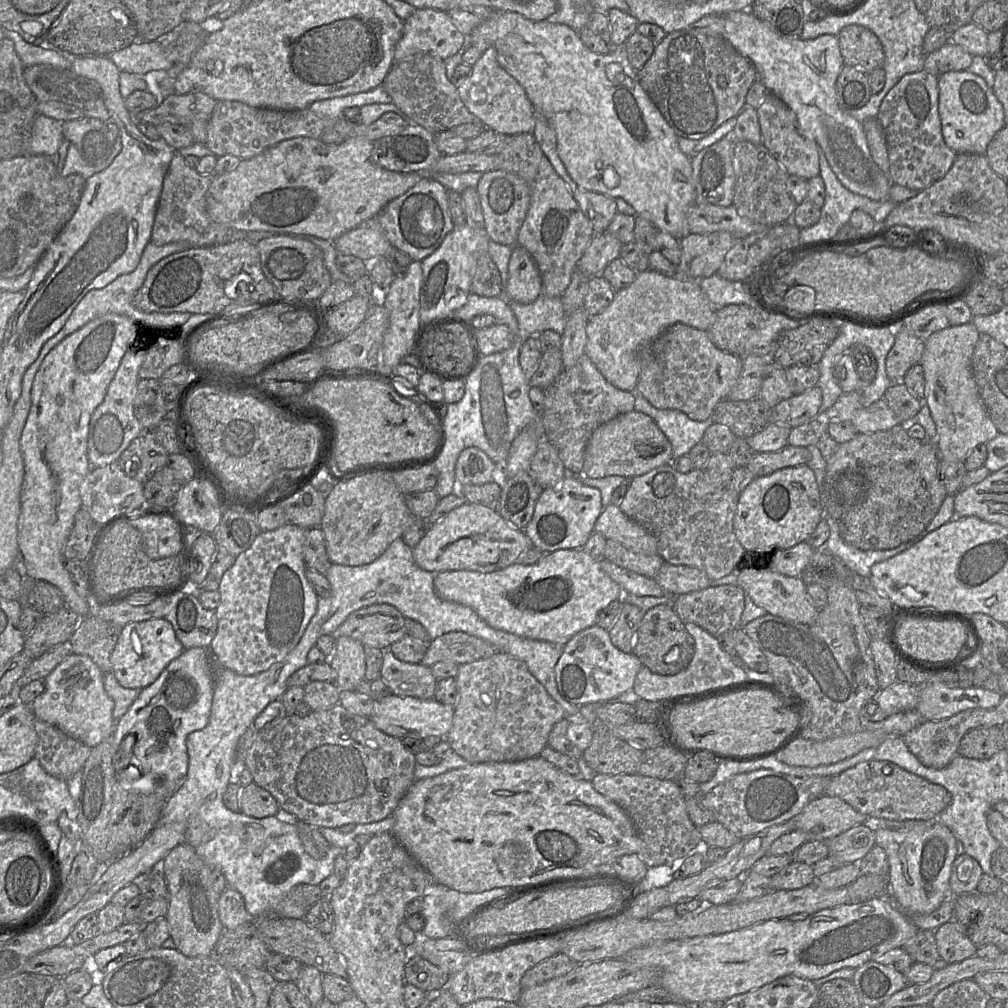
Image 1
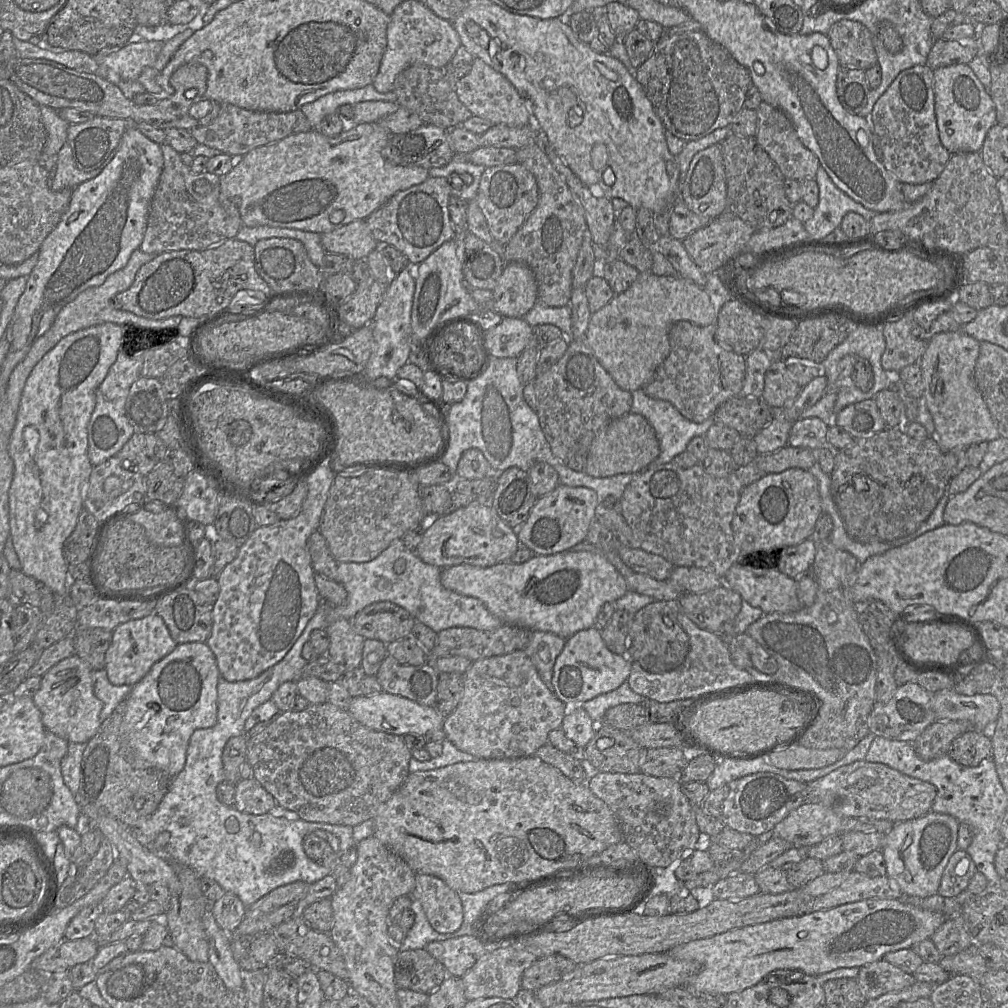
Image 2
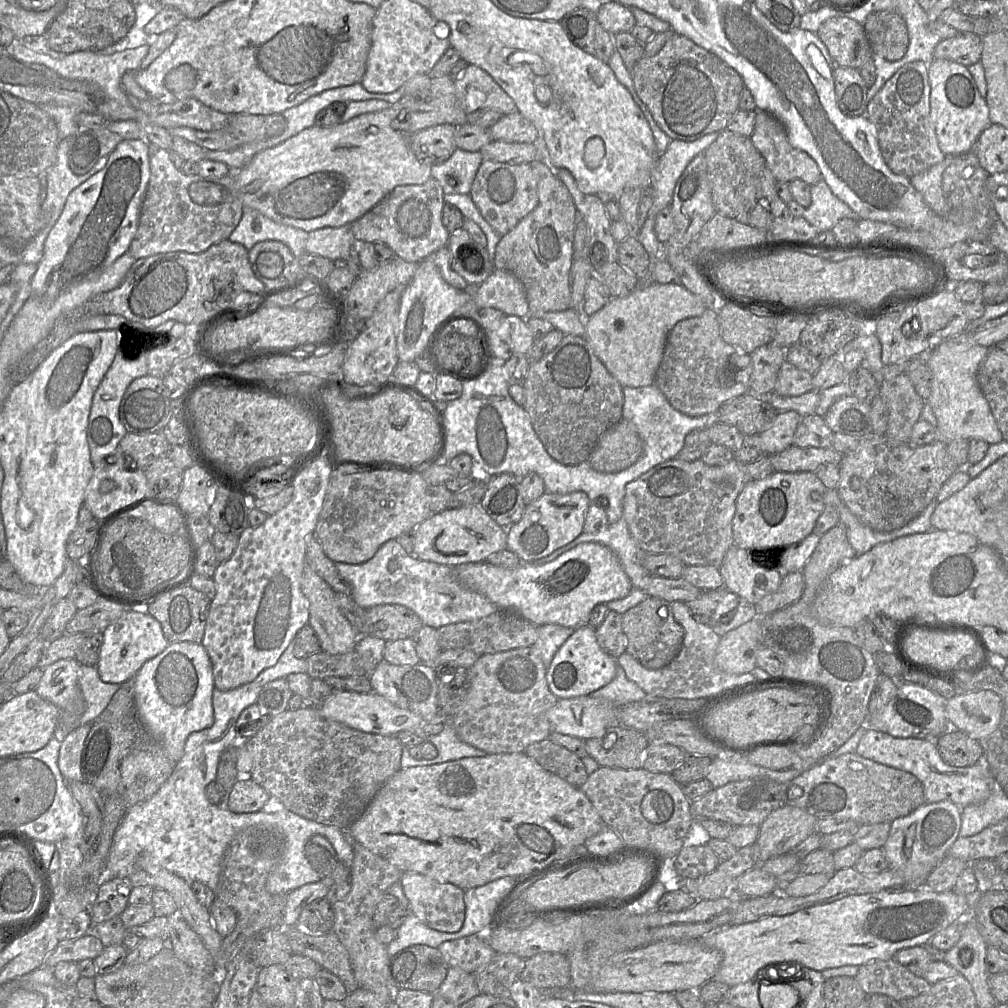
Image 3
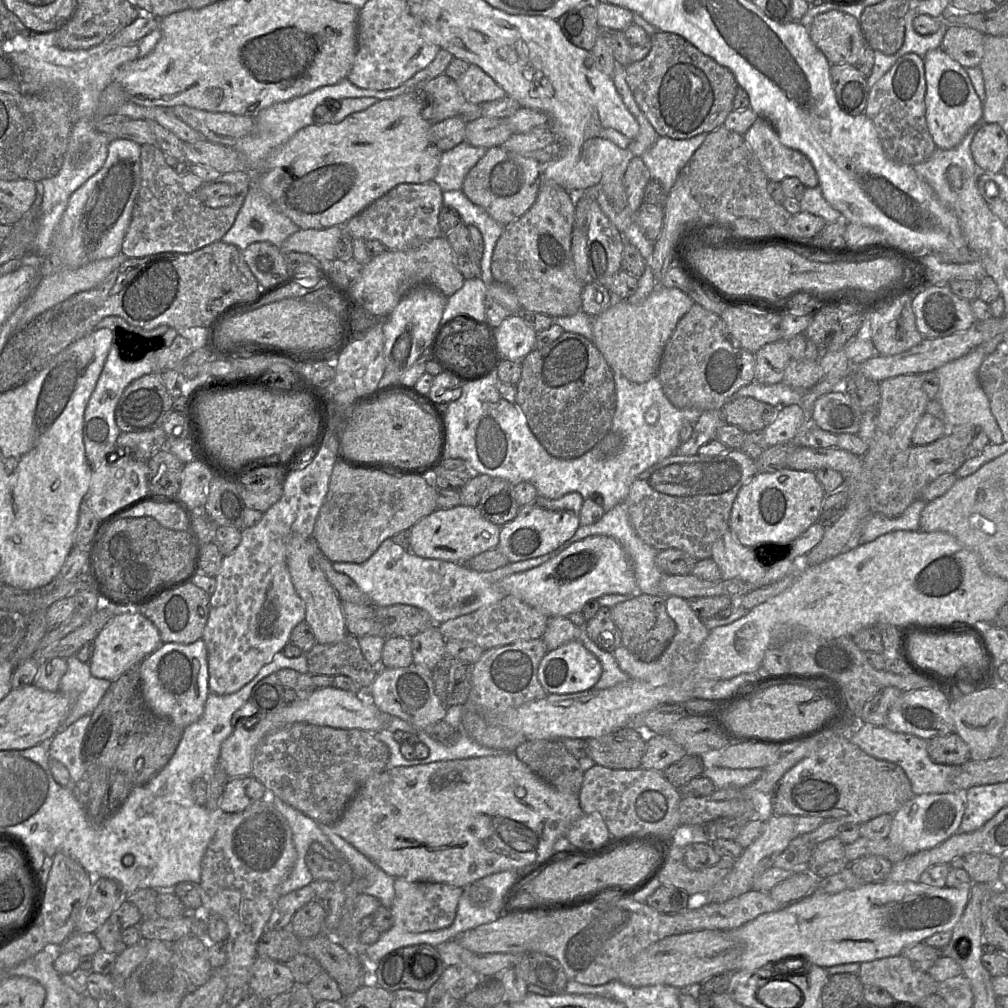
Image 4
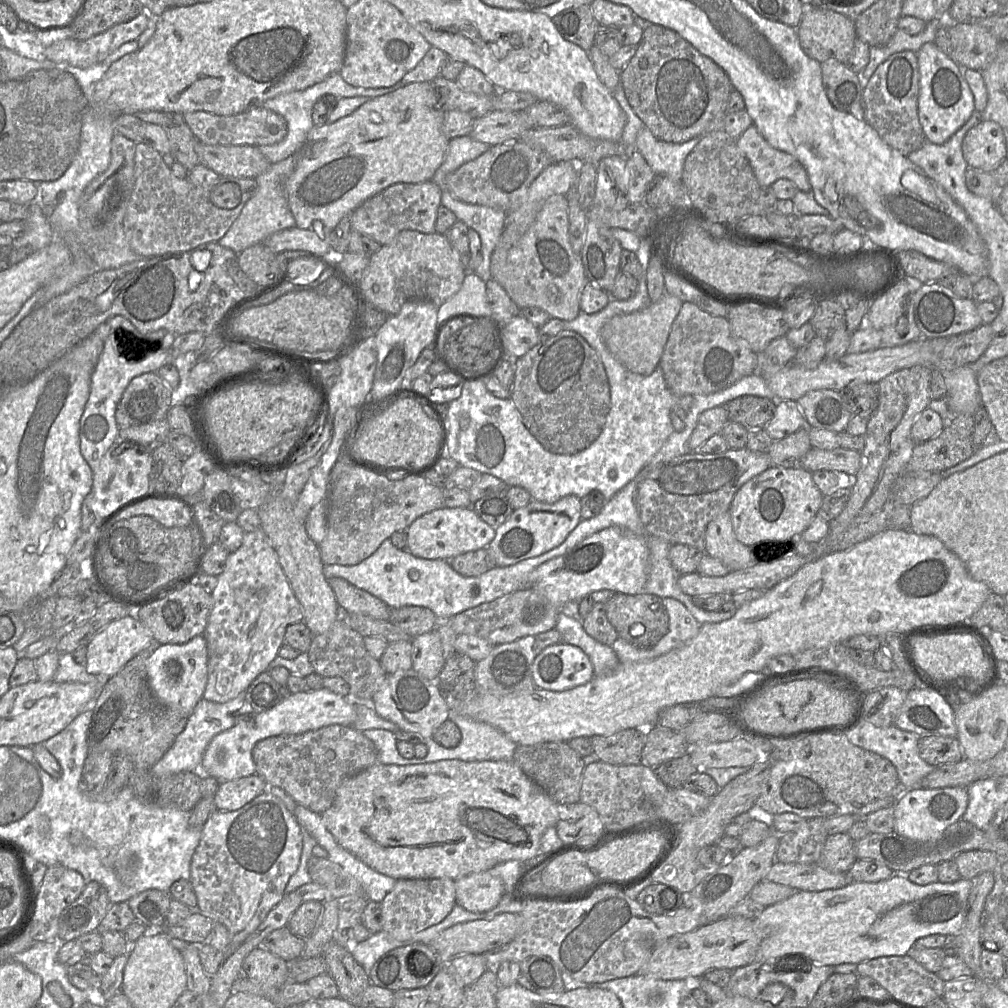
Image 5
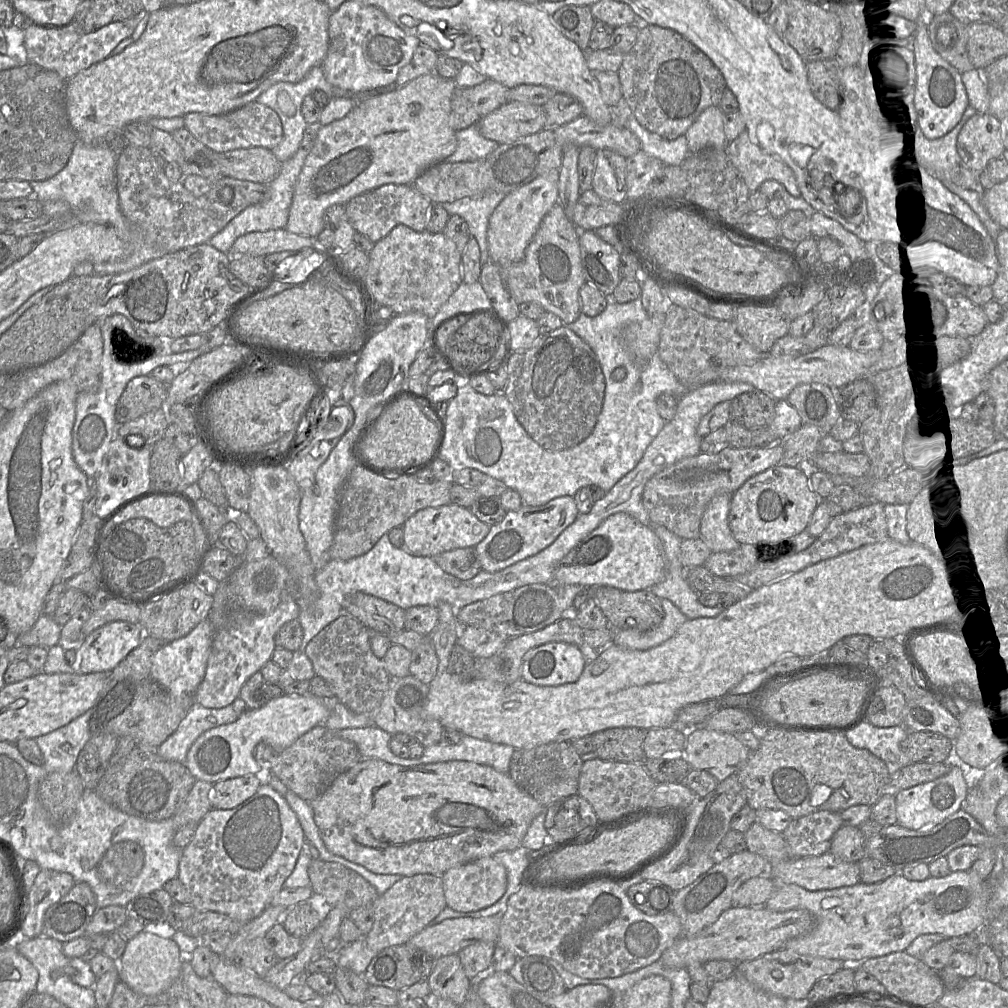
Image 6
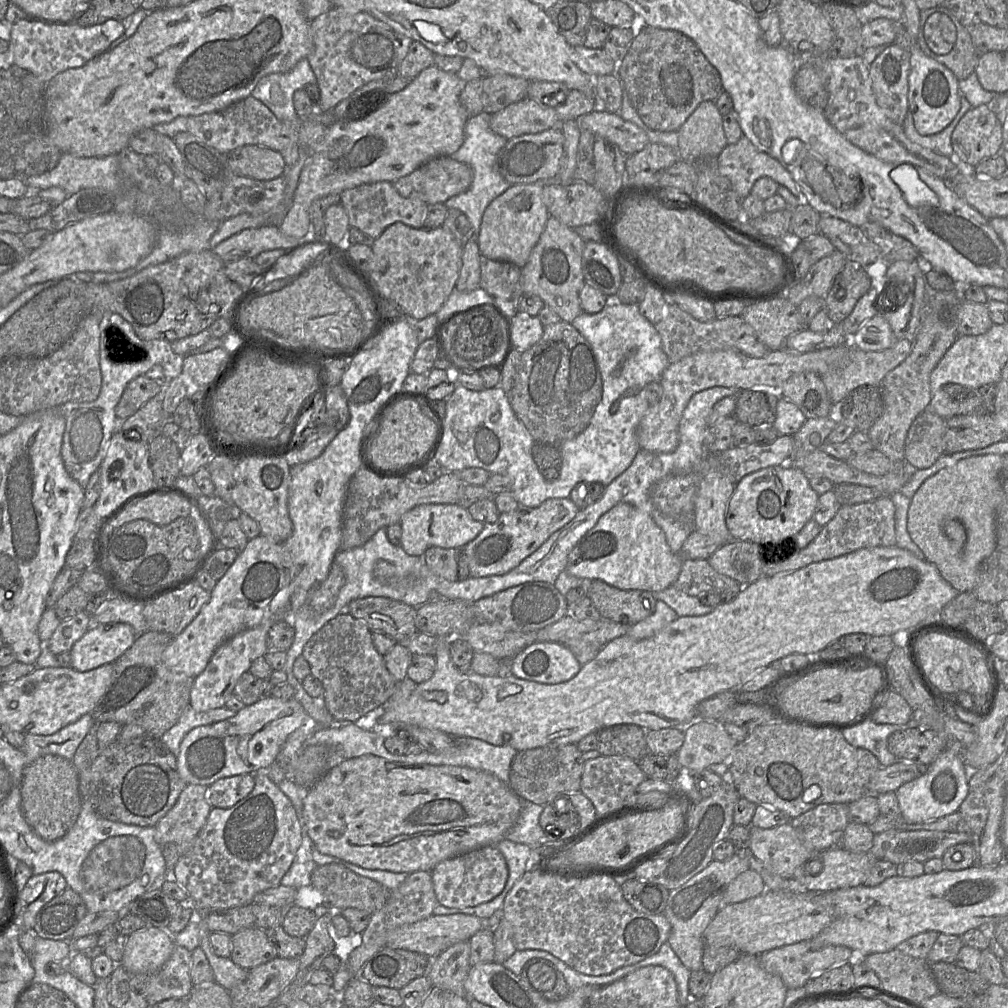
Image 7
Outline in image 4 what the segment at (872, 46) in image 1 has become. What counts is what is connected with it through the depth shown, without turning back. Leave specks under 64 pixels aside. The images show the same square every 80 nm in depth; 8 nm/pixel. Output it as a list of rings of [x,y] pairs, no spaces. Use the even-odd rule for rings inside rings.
[[[832,10],[817,15],[808,31],[831,65],[855,65],[867,47],[859,20],[843,12]]]

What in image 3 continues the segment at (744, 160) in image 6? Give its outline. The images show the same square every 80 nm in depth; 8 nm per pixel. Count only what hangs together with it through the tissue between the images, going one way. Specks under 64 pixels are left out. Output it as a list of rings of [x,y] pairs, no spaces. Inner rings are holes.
[[[756,110],[750,140],[765,159],[776,181],[790,182],[794,179],[801,179],[809,185],[814,185],[822,179],[817,163],[809,154],[790,144],[785,126],[774,115],[763,110]]]

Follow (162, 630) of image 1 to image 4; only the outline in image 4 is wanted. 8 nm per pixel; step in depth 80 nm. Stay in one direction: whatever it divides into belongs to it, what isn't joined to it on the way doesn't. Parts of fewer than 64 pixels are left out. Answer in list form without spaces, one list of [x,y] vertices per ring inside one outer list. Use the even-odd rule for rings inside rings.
[[[122,610],[96,636],[93,641],[93,656],[89,662],[92,676],[112,683],[130,668],[140,664],[162,644],[156,626],[138,611]]]

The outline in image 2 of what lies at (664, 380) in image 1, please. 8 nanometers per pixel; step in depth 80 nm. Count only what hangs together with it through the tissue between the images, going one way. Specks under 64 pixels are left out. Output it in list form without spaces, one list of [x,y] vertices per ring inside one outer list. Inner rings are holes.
[[[674,323],[668,333],[669,354],[656,369],[653,379],[642,388],[645,394],[670,402],[682,416],[695,423],[713,417],[721,404],[739,396],[746,373],[746,356],[721,345],[715,333],[716,324]]]

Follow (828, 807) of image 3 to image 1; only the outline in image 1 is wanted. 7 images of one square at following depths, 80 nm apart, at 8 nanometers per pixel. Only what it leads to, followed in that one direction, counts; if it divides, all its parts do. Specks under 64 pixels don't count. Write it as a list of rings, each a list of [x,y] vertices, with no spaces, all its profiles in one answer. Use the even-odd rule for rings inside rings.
[[[878,760],[858,763],[832,777],[825,789],[825,795],[842,799],[868,819],[893,821],[935,821],[938,814],[951,802],[951,795],[942,786],[931,783],[891,762]]]

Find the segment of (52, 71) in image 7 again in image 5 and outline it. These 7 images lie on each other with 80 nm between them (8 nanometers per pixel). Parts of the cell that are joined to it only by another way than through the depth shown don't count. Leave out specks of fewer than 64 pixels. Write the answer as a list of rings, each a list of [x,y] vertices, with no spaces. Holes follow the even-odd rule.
[[[143,7],[141,13],[133,19],[116,24],[111,28],[86,40],[78,40],[72,37],[65,38],[51,44],[45,49],[44,57],[56,64],[68,64],[72,67],[86,68],[102,62],[110,53],[123,43],[137,39],[146,29],[149,22],[148,10]]]

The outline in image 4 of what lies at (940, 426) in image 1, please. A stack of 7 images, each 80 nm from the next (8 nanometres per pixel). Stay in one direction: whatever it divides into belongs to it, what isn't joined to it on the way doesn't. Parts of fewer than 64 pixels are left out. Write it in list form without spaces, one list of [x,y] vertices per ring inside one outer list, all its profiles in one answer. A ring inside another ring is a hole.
[[[975,348],[968,354],[939,367],[936,370],[939,379],[936,399],[942,406],[944,421],[948,428],[963,424],[980,426],[987,434],[990,443],[1001,444],[1004,442],[1002,432],[991,413],[989,400],[978,379],[979,368],[987,356],[981,348]]]

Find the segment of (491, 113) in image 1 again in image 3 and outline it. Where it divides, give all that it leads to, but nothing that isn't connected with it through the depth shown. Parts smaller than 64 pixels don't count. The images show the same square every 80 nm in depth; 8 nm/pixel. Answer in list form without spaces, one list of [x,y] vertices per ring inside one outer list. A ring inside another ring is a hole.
[[[469,64],[455,81],[456,95],[462,109],[468,114],[488,108],[502,116],[517,112],[513,99],[483,69]]]

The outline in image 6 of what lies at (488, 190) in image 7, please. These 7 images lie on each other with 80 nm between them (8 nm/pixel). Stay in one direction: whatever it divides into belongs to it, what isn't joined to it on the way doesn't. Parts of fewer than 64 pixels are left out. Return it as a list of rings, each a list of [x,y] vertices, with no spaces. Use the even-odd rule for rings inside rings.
[[[477,123],[456,132],[456,138],[457,148],[445,160],[450,163],[483,159],[499,146],[497,142],[486,139],[480,134]],[[489,192],[480,198],[465,197],[441,205],[451,215],[458,215],[468,224],[471,237],[474,237],[480,248],[481,265],[490,260],[487,243],[489,218],[506,194]]]

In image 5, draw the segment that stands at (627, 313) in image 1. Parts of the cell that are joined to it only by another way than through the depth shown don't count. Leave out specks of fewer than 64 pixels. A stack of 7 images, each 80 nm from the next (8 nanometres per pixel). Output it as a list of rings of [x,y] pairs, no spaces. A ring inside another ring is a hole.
[[[665,292],[661,299],[643,310],[612,317],[602,327],[601,338],[610,353],[626,369],[648,376],[659,366],[671,326],[683,303],[679,298]]]

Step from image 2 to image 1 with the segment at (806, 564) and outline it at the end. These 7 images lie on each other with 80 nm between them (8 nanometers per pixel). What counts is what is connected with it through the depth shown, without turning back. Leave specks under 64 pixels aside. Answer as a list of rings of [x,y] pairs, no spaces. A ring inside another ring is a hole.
[[[804,541],[789,549],[771,550],[770,556],[761,557],[761,560],[753,565],[752,562],[745,562],[741,565],[745,567],[769,568],[785,576],[800,577],[814,553],[815,550],[807,541]]]

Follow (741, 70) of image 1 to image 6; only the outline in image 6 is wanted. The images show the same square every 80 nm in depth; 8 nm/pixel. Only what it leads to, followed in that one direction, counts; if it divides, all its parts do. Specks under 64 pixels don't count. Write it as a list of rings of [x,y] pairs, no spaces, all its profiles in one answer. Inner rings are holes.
[[[651,24],[640,30],[634,45],[624,54],[617,73],[622,96],[637,121],[648,131],[668,140],[684,135],[706,108],[718,106],[726,90],[722,73],[705,53],[674,30]]]

